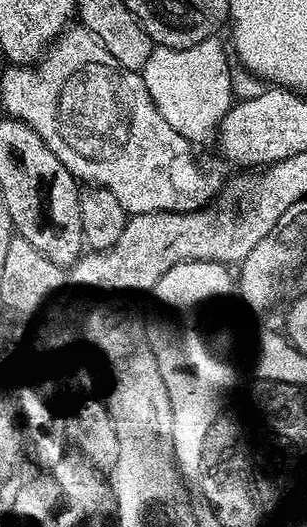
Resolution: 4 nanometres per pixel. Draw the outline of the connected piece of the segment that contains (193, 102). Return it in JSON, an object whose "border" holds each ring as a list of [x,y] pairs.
{"border":[[[214,35],[203,36],[187,49],[173,49],[170,45],[164,46],[163,49],[162,46],[155,47],[152,55],[148,55],[148,63],[140,71],[154,105],[164,115],[164,119],[172,123],[177,133],[195,142],[204,140],[209,133],[211,136],[217,130],[218,124],[222,122],[222,116],[228,112],[236,97],[234,81],[230,78],[230,61],[226,58],[226,49],[216,38]]]}

